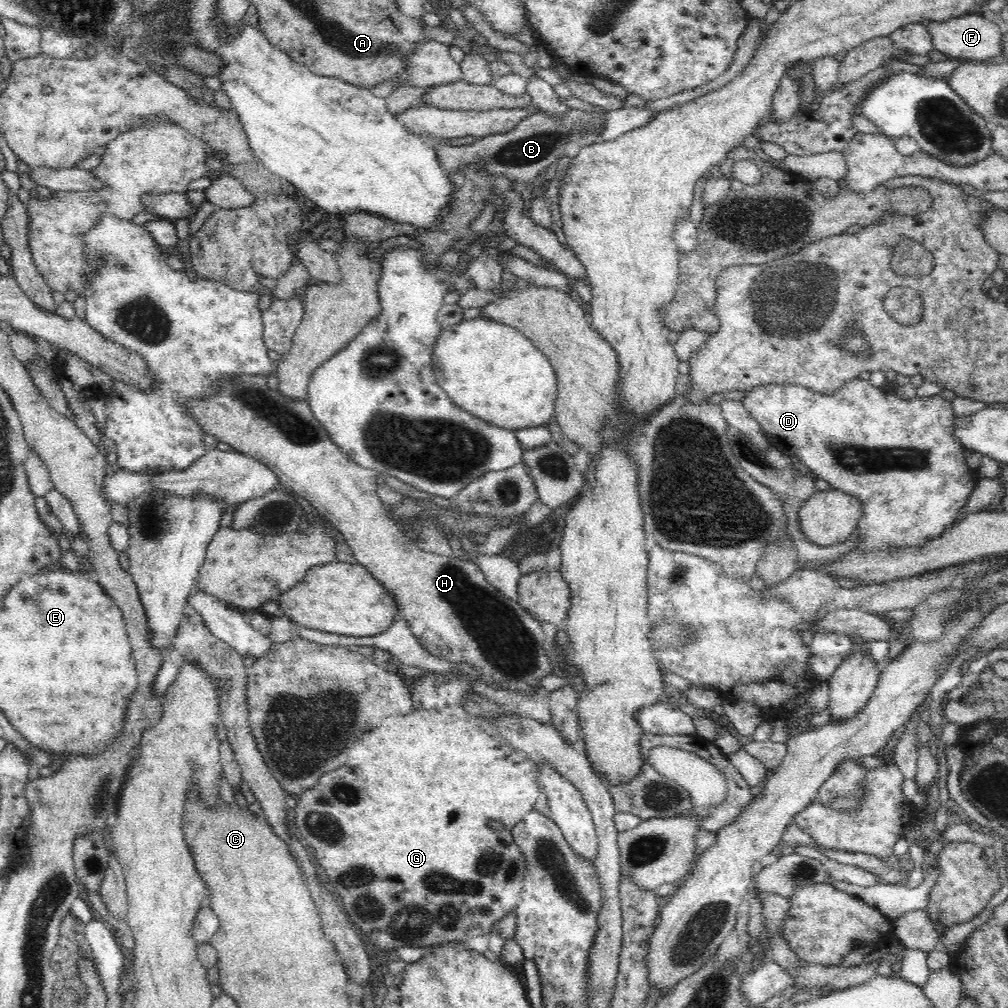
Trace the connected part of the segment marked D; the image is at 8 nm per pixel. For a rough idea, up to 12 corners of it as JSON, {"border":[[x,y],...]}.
{"border":[[855,379],[744,408],[862,502],[857,550],[924,546],[976,473],[952,402]]}

